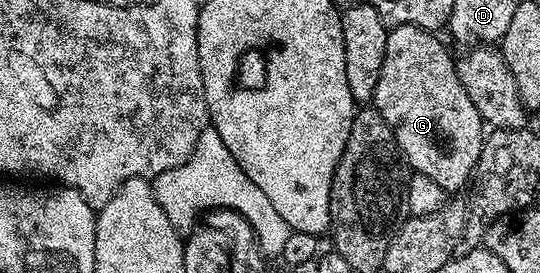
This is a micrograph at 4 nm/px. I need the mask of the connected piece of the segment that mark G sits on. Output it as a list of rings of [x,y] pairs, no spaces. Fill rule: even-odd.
[[[398,25],[389,28],[388,38],[386,39],[386,51],[382,55],[382,75],[378,75],[378,87],[374,98],[374,108],[380,112],[382,119],[386,119],[386,123],[390,123],[390,127],[396,136],[396,144],[402,154],[403,160],[408,161],[413,166],[415,172],[426,175],[429,179],[434,179],[434,183],[438,183],[438,187],[442,187],[445,191],[452,189],[460,189],[469,184],[470,178],[473,176],[476,168],[476,160],[480,158],[480,148],[484,145],[486,136],[486,126],[484,121],[478,115],[478,111],[474,107],[474,103],[470,103],[470,95],[466,95],[466,87],[462,87],[462,83],[456,74],[456,63],[453,54],[448,54],[448,49],[439,41],[435,32],[427,29],[420,29],[417,25]]]

